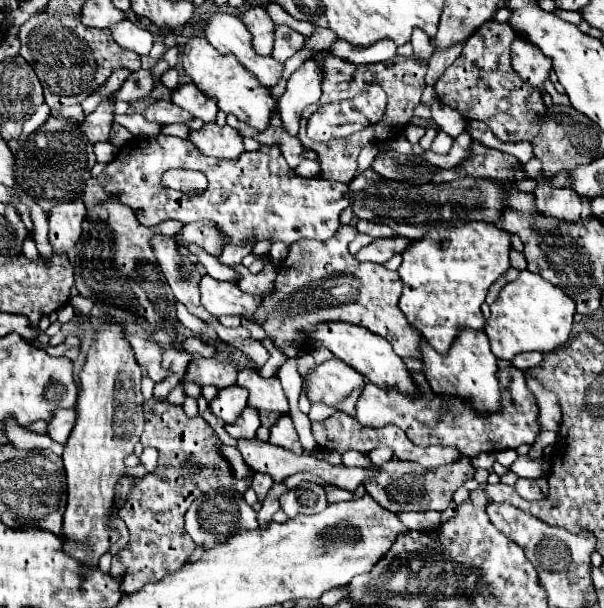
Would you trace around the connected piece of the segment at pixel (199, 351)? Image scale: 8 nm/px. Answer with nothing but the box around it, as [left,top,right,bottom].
[181,337,217,357]

